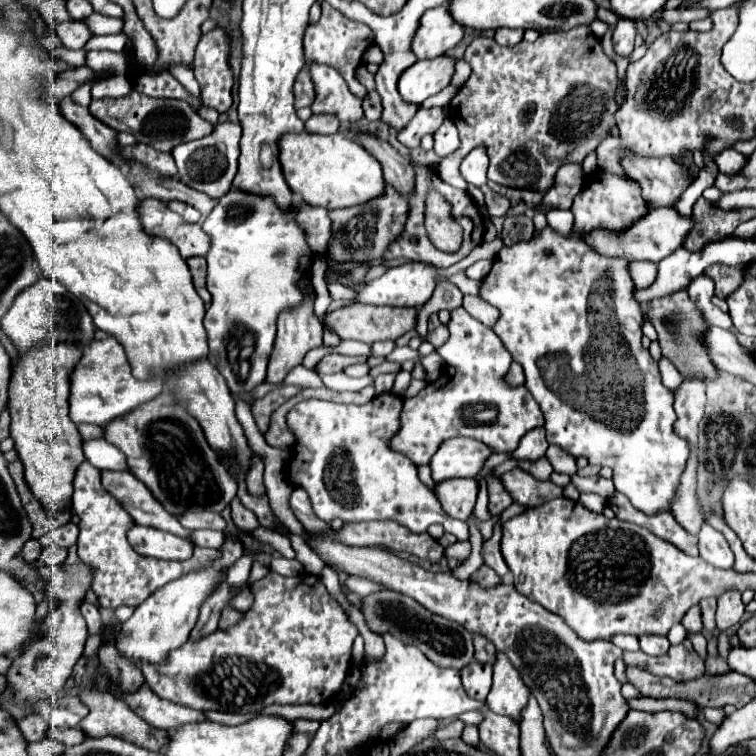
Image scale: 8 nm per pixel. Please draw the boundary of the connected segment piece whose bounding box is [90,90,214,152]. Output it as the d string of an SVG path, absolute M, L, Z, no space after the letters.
M132 90L132 94L122 96L122 98L92 100L90 112L92 112L92 116L96 116L100 122L114 128L116 132L128 132L128 134L136 136L138 142L146 142L160 152L172 152L174 146L202 138L214 130L214 124L200 118L198 112L192 110L182 100L150 98L150 96L144 96L144 94L134 92L134 90Z

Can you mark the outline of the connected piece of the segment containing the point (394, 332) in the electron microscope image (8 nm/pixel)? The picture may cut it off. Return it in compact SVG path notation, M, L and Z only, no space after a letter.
M354 304L346 308L338 308L322 316L322 324L326 330L338 334L340 340L360 340L374 344L378 340L396 340L408 330L416 328L416 310L398 310L390 306L372 306L372 304Z

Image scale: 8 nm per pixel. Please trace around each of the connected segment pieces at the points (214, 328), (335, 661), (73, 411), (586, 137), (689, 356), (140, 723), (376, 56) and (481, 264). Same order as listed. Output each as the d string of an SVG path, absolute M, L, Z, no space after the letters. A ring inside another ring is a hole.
M230 190L218 200L218 206L204 220L204 232L210 236L208 292L212 294L212 304L204 316L204 326L210 344L208 360L224 376L232 396L244 400L248 406L254 406L256 402L256 398L252 398L250 392L266 380L266 366L276 338L276 316L286 306L298 306L302 302L302 292L298 290L298 256L310 254L310 248L304 240L304 232L294 222L294 216L294 208L290 210L290 214L282 214L278 212L278 206L274 206L274 202L266 198L254 198L250 194ZM242 328L244 332L250 332L254 340L226 340L232 336L234 330Z
M270 572L266 578L254 582L252 586L254 592L254 606L246 612L246 616L232 628L228 630L216 630L210 636L200 638L198 642L186 642L186 646L180 646L178 650L174 650L174 654L170 654L170 664L166 666L142 666L146 684L164 700L170 700L174 704L180 706L188 706L188 708L196 708L196 710L222 710L222 712L230 712L230 714L244 714L244 706L246 706L246 714L250 712L260 712L266 706L272 704L326 704L336 692L342 690L342 684L346 680L350 662L352 662L352 642L358 634L356 626L346 618L344 610L340 608L340 604L328 594L326 586L322 584L322 580L314 574L302 574L296 578L284 578L276 572Z
M116 338L92 340L82 358L76 362L70 374L70 420L72 422L92 422L102 426L104 422L126 414L130 408L156 398L162 392L162 380L154 378L150 382L138 382L132 372L128 358Z
M576 26L568 32L542 32L536 42L522 40L516 46L498 46L494 38L476 38L466 48L464 60L472 66L472 74L450 102L450 118L460 132L460 146L450 156L442 158L438 170L440 178L450 186L467 190L468 184L459 171L460 164L474 146L484 144L490 156L488 180L510 188L526 186L526 190L546 194L552 188L560 166L584 162L584 158L608 136L610 128L616 126L614 114L618 110L618 70L614 60L602 52L600 40L594 38L588 26Z
M682 290L678 294L670 294L670 298L656 298L652 300L652 308L648 312L652 324L656 326L657 340L660 340L662 354L674 362L674 366L684 374L684 376L704 376L704 378L714 378L716 370L710 358L706 358L706 352L702 348L702 334L706 330L704 318L694 310L694 304L688 298L688 292ZM665 322L671 322L675 327L675 333L668 331Z
M90 686L90 688L84 688L80 692L80 700L90 710L90 714L82 720L82 730L86 732L86 736L92 736L92 738L118 736L118 738L122 738L122 740L126 740L130 744L136 744L136 746L146 748L146 750L152 750L152 752L160 752L170 742L170 736L168 736L166 730L158 730L158 728L150 726L138 714L134 714L134 710L130 710L130 706L126 706L124 700L118 700L118 698L114 698L108 692L104 694L98 688Z
M370 45L363 55L363 60L367 63L375 63L380 65L383 62L384 56L377 45Z
M478 260L470 268L466 268L466 276L472 280L482 280L488 274L488 260Z

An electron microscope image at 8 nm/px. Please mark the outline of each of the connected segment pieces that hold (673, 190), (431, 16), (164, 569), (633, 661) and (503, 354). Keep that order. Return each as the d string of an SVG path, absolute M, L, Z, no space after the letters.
M628 154L622 160L622 166L628 176L638 180L642 196L650 210L674 206L686 188L694 182L694 176L688 166L678 158L642 158Z
M446 6L428 10L420 18L420 24L414 32L412 52L418 60L442 56L462 40L462 32L464 28L458 26L454 18L450 18Z
M82 462L74 476L74 498L72 510L80 516L80 538L78 556L84 564L92 568L92 590L98 596L98 604L104 608L118 606L140 606L150 594L154 594L164 584L186 576L190 572L210 566L210 562L222 556L220 550L198 546L198 560L167 561L139 555L128 542L128 530L134 526L132 516L122 508L122 504L102 486L100 470Z
M684 640L682 644L670 646L670 650L664 656L648 656L644 652L624 652L624 662L628 666L636 666L642 670L648 670L656 676L670 676L674 680L686 678L694 680L704 676L704 660L698 656L690 640Z
M462 306L456 310L450 310L448 330L450 330L450 338L446 340L446 344L442 344L436 350L444 358L444 364L446 364L444 372L440 374L438 380L428 384L414 398L404 400L404 408L400 414L400 428L390 440L390 448L408 456L414 464L428 464L434 450L438 450L438 446L448 438L470 436L490 446L492 452L510 452L518 448L518 442L526 432L538 426L544 426L542 410L534 402L532 394L524 386L512 388L502 380L502 374L506 374L506 370L512 364L512 356L504 348L502 340L494 334L494 330L474 320Z

